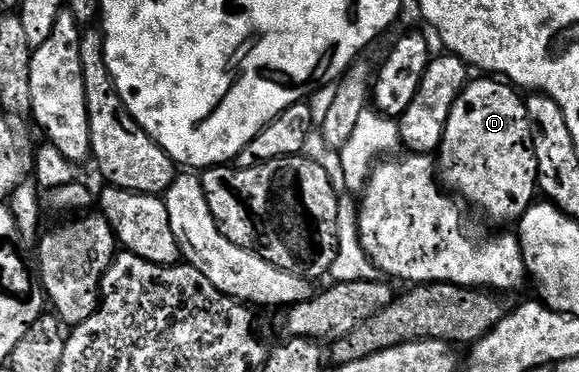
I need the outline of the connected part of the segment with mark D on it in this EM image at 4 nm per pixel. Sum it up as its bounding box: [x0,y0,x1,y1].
[436,77,538,223]

